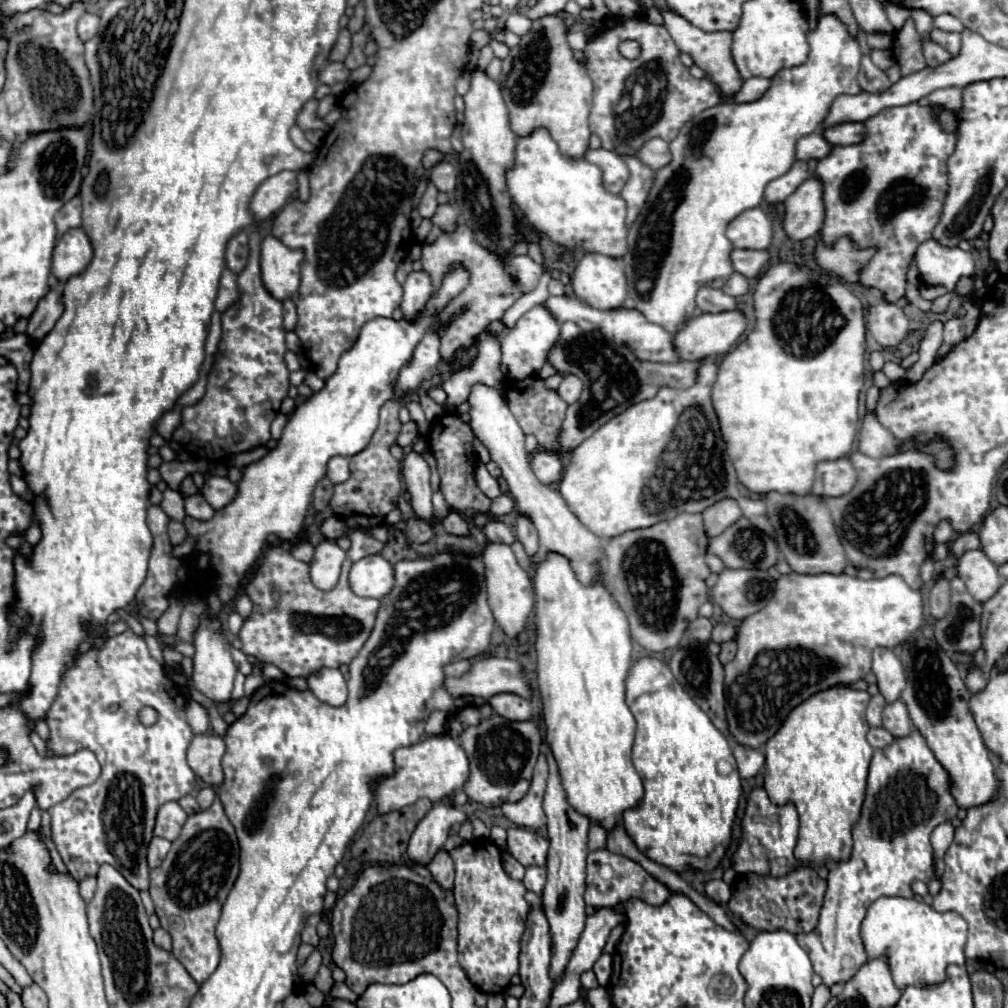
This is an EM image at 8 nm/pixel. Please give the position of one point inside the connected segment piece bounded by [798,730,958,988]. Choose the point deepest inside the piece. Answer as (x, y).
(907, 797)

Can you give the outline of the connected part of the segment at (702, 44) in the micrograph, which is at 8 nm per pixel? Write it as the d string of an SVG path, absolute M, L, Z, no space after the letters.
M664 12L664 22L666 22L666 30L670 32L678 50L690 54L694 64L698 64L708 74L708 78L712 82L720 80L720 82L714 82L714 84L720 88L722 96L728 96L724 100L732 100L732 96L736 96L736 90L740 90L740 86L744 84L744 80L740 78L740 72L736 70L732 54L730 54L732 32L704 32L704 30L692 26L688 20L684 20L682 16L678 16L674 12Z

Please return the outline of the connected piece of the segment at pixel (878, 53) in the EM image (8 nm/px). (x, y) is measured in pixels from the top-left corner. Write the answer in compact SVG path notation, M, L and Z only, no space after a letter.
M872 50L872 52L870 52L870 58L872 58L872 62L874 62L880 70L888 70L888 68L894 64L892 50Z

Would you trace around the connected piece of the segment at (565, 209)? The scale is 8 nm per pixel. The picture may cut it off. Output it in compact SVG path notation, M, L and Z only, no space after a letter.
M534 130L526 138L518 138L516 144L516 168L506 174L508 190L514 204L524 212L528 222L552 242L566 248L570 254L588 254L598 252L610 258L622 258L628 252L628 228L626 228L626 202L622 196L612 194L602 184L602 170L586 160L572 160L560 154L556 142L548 130Z

